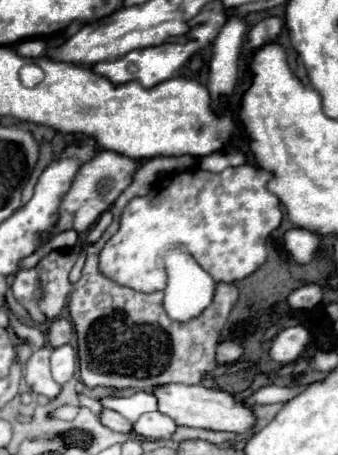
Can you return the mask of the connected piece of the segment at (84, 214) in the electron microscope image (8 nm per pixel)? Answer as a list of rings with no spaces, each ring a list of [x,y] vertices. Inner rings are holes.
[[[102,150],[96,158],[92,158],[88,164],[84,164],[74,178],[72,188],[68,190],[68,194],[64,196],[64,200],[60,204],[58,226],[54,226],[46,234],[46,238],[60,234],[64,230],[70,230],[70,228],[74,228],[76,232],[88,230],[100,218],[100,214],[114,204],[114,200],[120,196],[120,192],[124,192],[128,188],[138,164],[140,164],[140,160],[122,156],[122,154],[112,152],[112,150]]]

